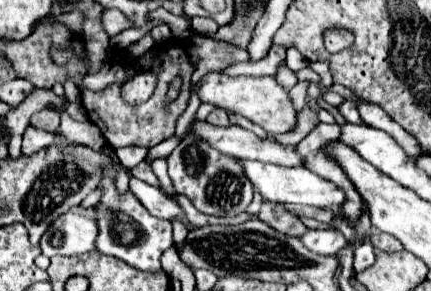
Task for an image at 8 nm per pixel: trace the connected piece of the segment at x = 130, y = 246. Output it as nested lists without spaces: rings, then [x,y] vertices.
[[[103,179],[101,187],[105,189],[105,195],[97,205],[97,225],[99,225],[97,251],[117,257],[139,271],[149,271],[149,273],[163,271],[161,253],[163,253],[163,249],[173,245],[171,223],[149,215],[147,209],[137,201],[137,197],[133,193],[127,191],[125,195],[119,195],[115,191],[113,179]]]

